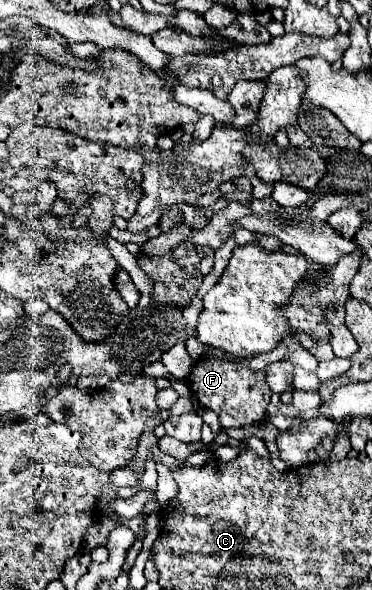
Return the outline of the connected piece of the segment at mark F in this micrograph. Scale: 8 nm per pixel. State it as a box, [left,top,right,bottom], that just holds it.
[186,356,272,428]

